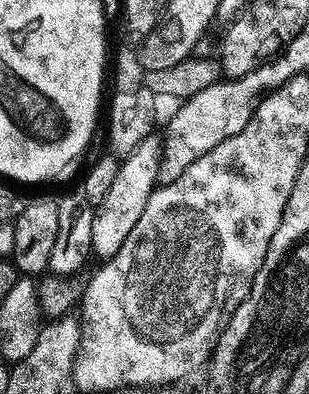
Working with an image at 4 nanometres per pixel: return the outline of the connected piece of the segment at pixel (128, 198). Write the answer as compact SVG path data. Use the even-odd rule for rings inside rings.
M157 134L149 135L119 162L116 178L112 181L108 193L104 193L104 201L100 201L94 207L90 248L95 256L99 255L99 260L105 261L120 253L120 245L124 245L124 237L132 233L140 213L144 213L144 205L148 205L148 197L152 197L154 188L159 186L158 174L162 149L163 140Z

